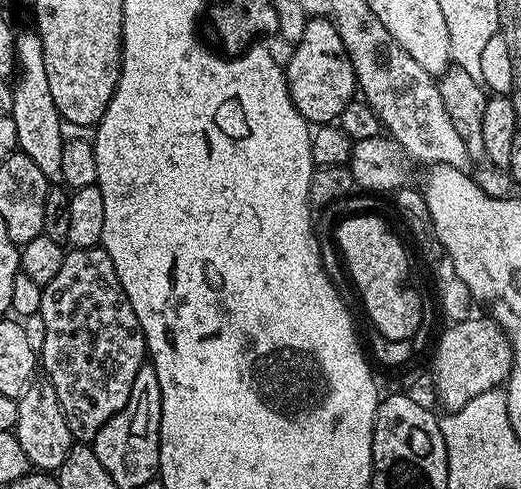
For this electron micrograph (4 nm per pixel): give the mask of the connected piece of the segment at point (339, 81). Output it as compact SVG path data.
M308 18L299 43L294 44L291 60L285 63L289 97L293 105L312 125L334 124L339 114L357 95L355 70L347 60L347 51L330 18Z

